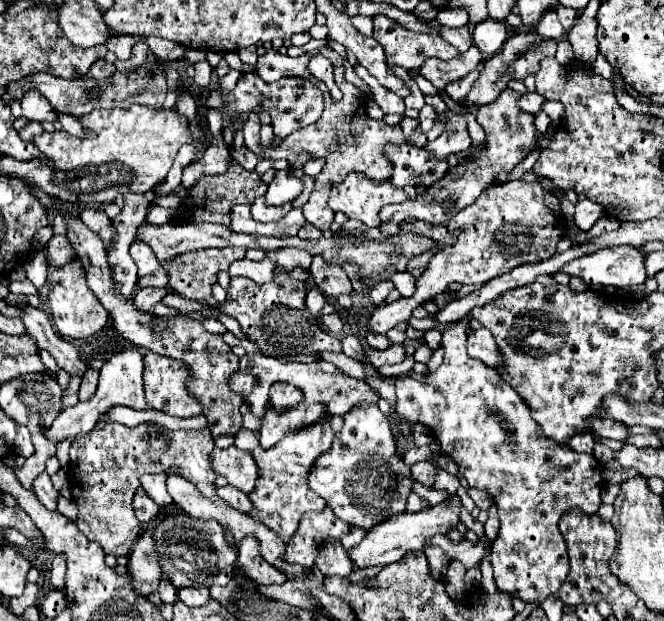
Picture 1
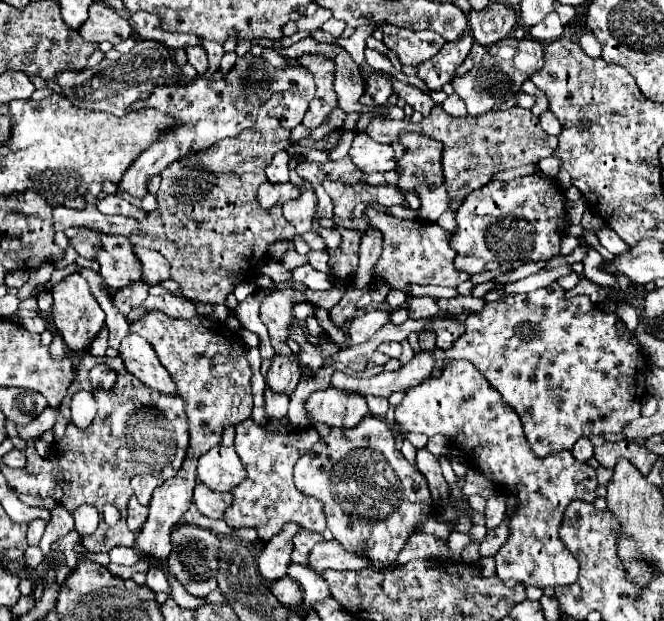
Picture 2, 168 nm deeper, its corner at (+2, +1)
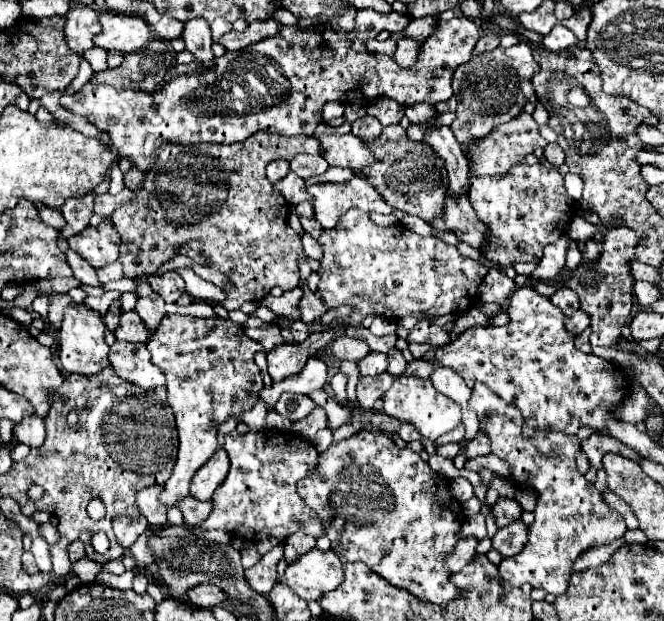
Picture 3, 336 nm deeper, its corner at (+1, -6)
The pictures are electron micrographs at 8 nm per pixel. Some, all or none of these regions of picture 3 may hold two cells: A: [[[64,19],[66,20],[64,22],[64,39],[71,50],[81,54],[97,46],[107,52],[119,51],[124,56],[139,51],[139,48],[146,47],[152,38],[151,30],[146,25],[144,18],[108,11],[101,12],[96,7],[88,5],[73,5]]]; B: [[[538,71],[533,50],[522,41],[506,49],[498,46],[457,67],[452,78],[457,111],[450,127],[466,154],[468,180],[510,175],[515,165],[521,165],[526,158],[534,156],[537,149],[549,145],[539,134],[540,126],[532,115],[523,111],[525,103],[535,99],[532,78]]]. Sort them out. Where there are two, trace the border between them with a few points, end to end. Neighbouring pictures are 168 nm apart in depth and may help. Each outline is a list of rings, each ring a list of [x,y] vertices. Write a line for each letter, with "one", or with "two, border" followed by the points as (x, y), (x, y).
A: two, border (101, 12), (99, 14), (99, 26), (101, 29), (93, 38), (94, 45)
B: two, border (522, 111), (502, 121), (482, 136), (469, 139), (462, 144)

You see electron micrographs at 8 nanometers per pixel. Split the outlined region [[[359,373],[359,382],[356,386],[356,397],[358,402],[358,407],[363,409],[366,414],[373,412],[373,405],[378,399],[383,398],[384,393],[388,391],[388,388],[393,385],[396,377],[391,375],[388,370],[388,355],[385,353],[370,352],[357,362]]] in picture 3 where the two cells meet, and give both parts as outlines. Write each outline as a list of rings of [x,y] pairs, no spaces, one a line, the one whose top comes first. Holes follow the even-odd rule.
[[[370,352],[357,362],[362,377],[376,376],[388,371],[388,355],[385,353]]]
[[[388,371],[376,376],[359,377],[356,386],[358,407],[366,414],[373,412],[373,405],[378,399],[383,398],[384,393],[393,385],[396,377]]]

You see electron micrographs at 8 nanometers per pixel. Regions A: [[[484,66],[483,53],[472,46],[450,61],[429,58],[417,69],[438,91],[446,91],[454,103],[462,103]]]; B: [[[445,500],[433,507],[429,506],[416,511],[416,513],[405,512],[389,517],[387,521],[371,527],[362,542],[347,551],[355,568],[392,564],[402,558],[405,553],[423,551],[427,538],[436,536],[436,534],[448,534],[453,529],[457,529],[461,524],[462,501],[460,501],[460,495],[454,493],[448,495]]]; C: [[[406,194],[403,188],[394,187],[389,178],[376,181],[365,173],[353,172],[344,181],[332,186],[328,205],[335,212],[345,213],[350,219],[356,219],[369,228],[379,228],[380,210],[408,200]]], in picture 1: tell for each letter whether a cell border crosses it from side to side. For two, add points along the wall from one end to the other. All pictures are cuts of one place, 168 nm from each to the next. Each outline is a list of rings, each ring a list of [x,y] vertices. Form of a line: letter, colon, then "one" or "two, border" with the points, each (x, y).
A: two, border (483, 62), (468, 74), (449, 82), (442, 89)
B: one
C: one

